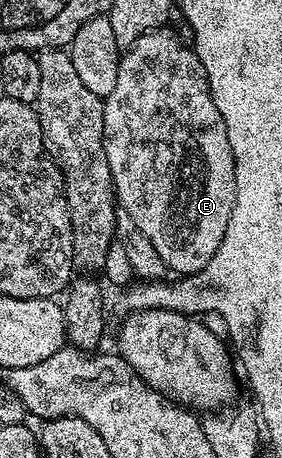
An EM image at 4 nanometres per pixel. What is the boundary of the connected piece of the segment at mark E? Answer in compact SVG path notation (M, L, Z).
M170 28L153 30L140 40L133 42L121 55L116 76L116 88L102 103L104 108L104 152L108 156L108 168L114 181L114 197L117 205L136 220L136 228L152 240L152 248L160 252L160 260L164 260L167 271L178 276L195 274L204 269L208 260L216 256L216 248L224 240L224 232L228 232L228 220L232 220L232 208L236 204L236 164L232 156L232 144L228 142L228 128L224 124L224 116L220 116L216 108L216 100L212 100L212 92L208 84L208 76L204 72L204 64L200 64L198 55L189 45L186 46L170 31Z

